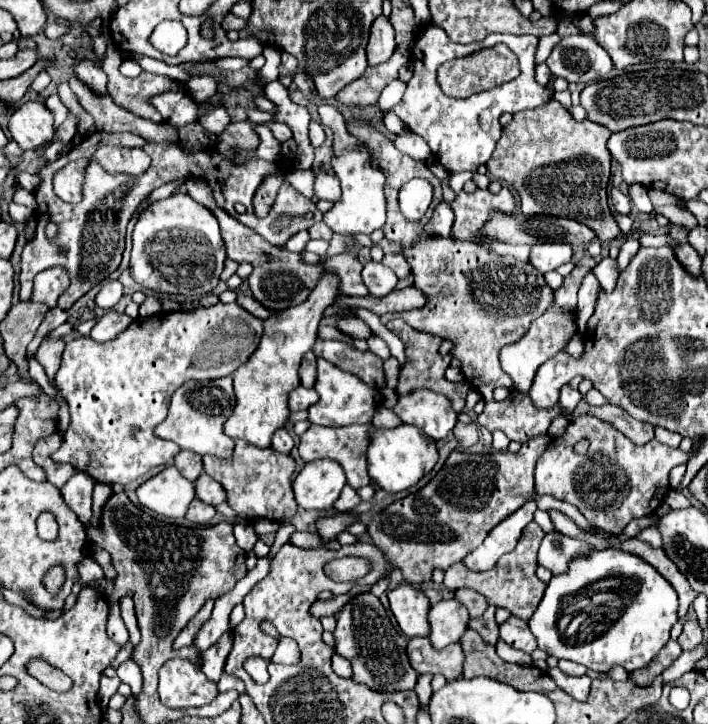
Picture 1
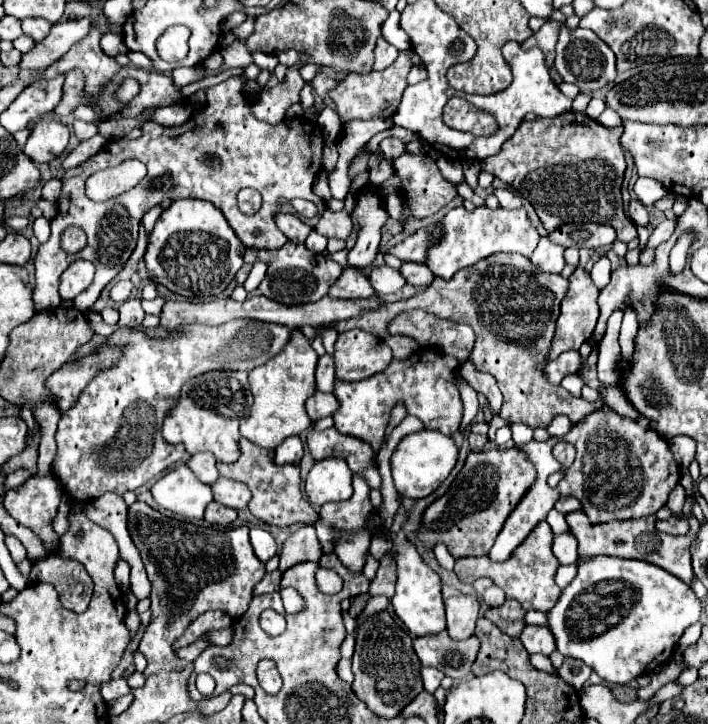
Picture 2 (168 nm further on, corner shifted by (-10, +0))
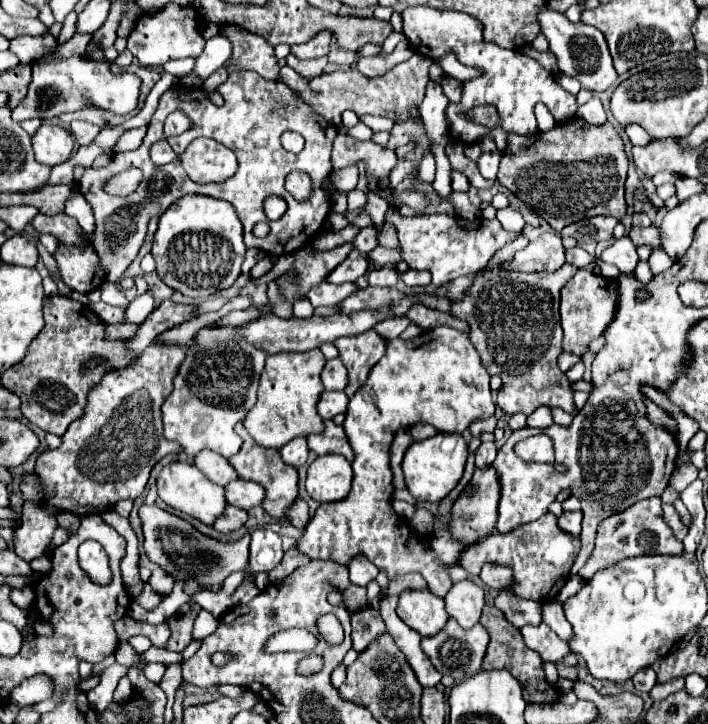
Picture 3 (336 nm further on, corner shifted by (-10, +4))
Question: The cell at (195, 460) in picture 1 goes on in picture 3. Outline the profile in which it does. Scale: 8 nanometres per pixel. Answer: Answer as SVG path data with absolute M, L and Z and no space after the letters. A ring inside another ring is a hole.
M201 451L201 453L193 459L193 463L195 463L195 467L197 467L199 471L203 471L203 473L205 473L211 481L215 481L217 485L223 485L223 487L225 487L227 483L239 479L239 475L237 475L235 469L231 467L231 463L229 463L225 457L213 453L213 451Z

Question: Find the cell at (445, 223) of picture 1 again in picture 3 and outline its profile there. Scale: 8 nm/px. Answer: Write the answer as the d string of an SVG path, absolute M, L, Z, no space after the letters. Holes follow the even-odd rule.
M377 247L377 249L369 251L365 257L369 259L371 267L373 267L373 265L383 267L383 265L389 265L389 263L399 263L399 261L401 261L399 249L385 249L385 247Z

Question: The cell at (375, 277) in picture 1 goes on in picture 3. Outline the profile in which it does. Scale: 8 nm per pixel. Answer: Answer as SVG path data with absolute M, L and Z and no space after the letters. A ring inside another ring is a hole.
M377 267L371 269L367 275L367 283L371 287L395 287L399 273L393 267Z

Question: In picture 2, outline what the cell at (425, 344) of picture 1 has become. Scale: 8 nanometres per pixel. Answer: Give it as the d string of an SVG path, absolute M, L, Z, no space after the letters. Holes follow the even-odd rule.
M407 311L397 315L389 323L391 335L405 335L419 343L419 347L439 349L457 361L465 361L471 355L475 333L469 325L443 321L425 311Z

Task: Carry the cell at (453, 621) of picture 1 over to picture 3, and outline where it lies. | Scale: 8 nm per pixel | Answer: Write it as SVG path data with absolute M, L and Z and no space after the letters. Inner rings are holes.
M459 581L453 583L453 587L449 589L445 605L449 617L457 619L463 629L471 629L481 617L485 605L485 593L473 581Z

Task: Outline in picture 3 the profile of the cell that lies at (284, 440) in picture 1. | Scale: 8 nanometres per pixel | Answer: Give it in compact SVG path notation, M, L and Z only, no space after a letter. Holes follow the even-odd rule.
M297 437L295 441L287 443L283 449L281 449L281 457L287 465L299 469L305 461L307 461L307 455L309 455L309 449L307 449L307 441L303 437Z

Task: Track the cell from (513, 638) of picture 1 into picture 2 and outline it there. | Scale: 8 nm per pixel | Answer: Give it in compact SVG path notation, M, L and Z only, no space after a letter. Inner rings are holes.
M527 625L521 633L521 643L529 653L551 655L555 651L555 639L543 625Z

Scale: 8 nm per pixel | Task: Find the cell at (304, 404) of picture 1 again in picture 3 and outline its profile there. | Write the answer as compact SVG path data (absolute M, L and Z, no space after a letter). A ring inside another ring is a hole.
M325 391L317 403L317 411L323 419L333 419L339 413L347 411L349 397L343 391Z

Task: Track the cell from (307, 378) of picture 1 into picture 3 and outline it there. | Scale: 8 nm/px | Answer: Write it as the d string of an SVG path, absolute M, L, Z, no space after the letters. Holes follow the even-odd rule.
M331 359L327 361L321 379L327 391L343 391L347 387L347 369L345 365L341 365L339 359Z

